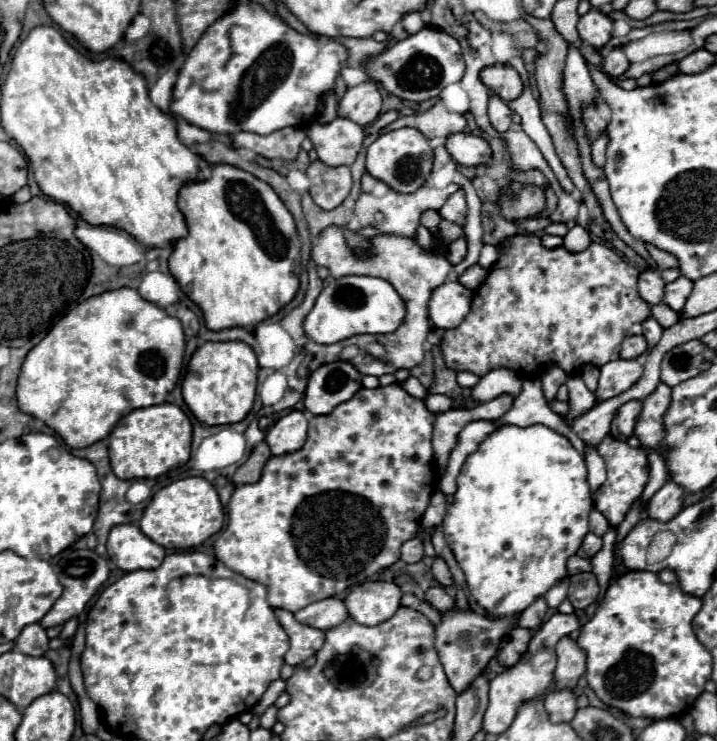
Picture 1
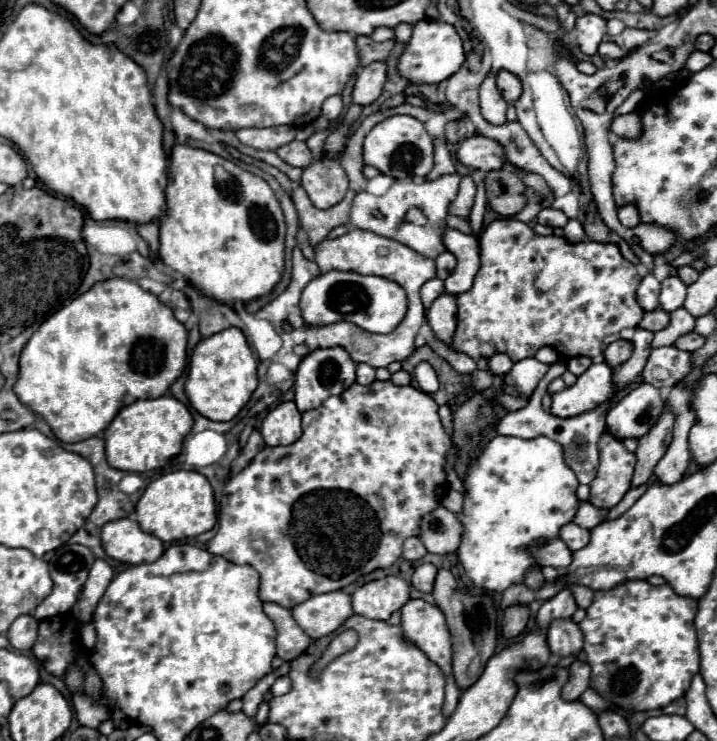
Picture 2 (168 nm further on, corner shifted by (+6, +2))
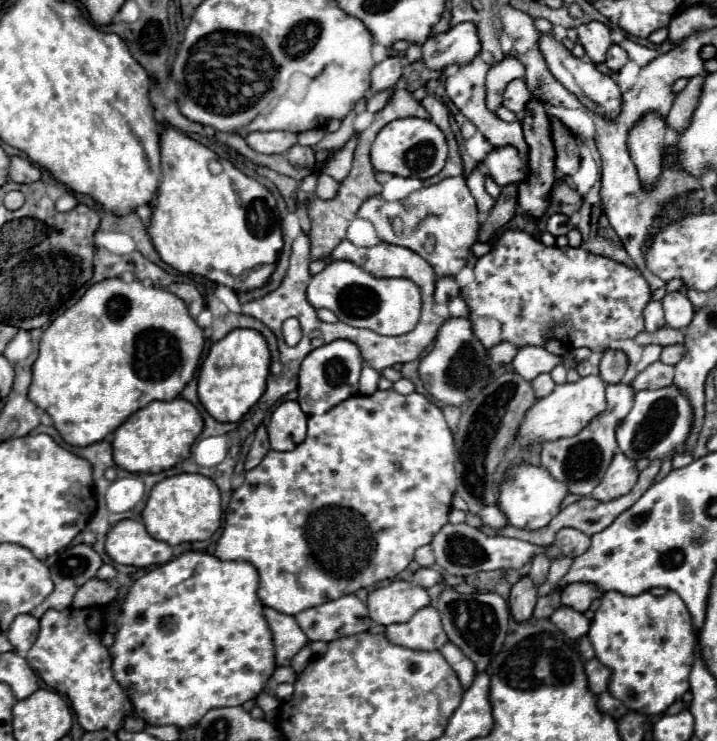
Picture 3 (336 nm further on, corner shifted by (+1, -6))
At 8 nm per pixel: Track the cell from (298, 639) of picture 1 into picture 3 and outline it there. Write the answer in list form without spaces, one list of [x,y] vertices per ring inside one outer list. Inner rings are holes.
[[[266,607],[264,609],[266,621],[272,629],[274,635],[274,645],[276,645],[276,665],[290,665],[292,657],[308,643],[308,637],[304,631],[296,625],[296,619],[292,615],[278,613],[276,609]]]

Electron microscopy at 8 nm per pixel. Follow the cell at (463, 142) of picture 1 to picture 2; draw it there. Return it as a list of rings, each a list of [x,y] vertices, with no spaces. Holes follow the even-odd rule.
[[[473,135],[473,137],[463,139],[457,145],[457,159],[467,167],[483,169],[483,171],[501,169],[505,163],[501,145],[483,135]]]

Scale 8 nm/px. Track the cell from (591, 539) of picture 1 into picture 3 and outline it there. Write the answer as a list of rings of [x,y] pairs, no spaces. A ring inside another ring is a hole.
[[[560,529],[560,531],[556,533],[554,545],[560,549],[562,555],[574,559],[574,557],[582,555],[582,553],[588,549],[590,537],[584,535],[582,531],[578,531],[578,529]]]

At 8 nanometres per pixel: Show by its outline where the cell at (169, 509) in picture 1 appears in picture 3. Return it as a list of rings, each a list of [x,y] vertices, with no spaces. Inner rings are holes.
[[[178,473],[166,477],[152,487],[142,511],[142,519],[148,533],[168,545],[210,539],[218,531],[222,519],[220,491],[210,477],[198,473]]]

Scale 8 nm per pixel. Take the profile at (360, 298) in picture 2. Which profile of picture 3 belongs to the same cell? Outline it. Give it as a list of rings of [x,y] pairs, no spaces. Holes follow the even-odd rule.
[[[328,261],[326,267],[312,277],[308,285],[308,301],[314,309],[330,309],[340,321],[352,327],[372,329],[380,335],[404,335],[412,331],[420,319],[420,289],[410,279],[376,277],[352,261]]]

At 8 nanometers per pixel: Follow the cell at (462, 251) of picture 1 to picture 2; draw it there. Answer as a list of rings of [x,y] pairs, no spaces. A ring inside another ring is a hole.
[[[443,251],[443,253],[439,253],[439,255],[437,255],[435,263],[437,263],[437,277],[439,277],[439,279],[447,279],[447,275],[455,269],[457,259],[455,259],[455,255],[453,255],[453,253]]]

